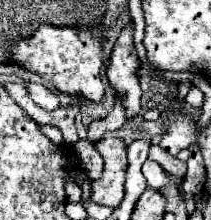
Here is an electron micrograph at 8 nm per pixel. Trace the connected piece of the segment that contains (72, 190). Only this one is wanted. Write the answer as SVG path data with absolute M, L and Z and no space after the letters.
M67 179L67 183L65 183L65 193L67 193L67 199L69 199L69 201L81 203L81 187L79 187L73 179Z

